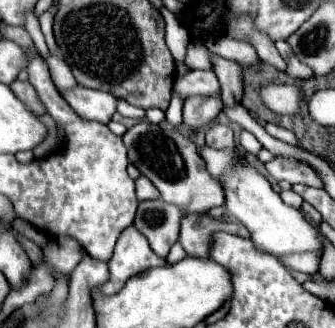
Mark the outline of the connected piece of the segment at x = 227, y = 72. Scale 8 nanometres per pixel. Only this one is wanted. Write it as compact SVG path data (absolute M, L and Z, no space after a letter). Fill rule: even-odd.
M217 57L213 71L221 83L221 93L223 93L225 105L229 105L229 107L239 105L241 97L243 97L243 75L241 75L239 63Z

